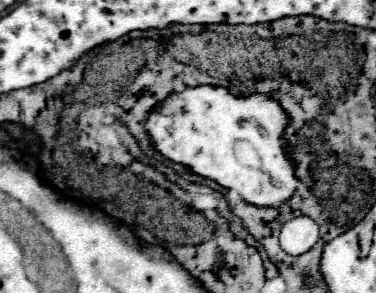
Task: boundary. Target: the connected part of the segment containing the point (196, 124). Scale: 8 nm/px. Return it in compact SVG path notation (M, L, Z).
M215 85L175 91L157 103L145 119L145 131L155 151L185 165L199 177L213 179L225 189L235 189L245 203L255 207L279 207L301 185L295 177L295 163L285 151L283 133L287 125L289 115L271 93L239 97Z

